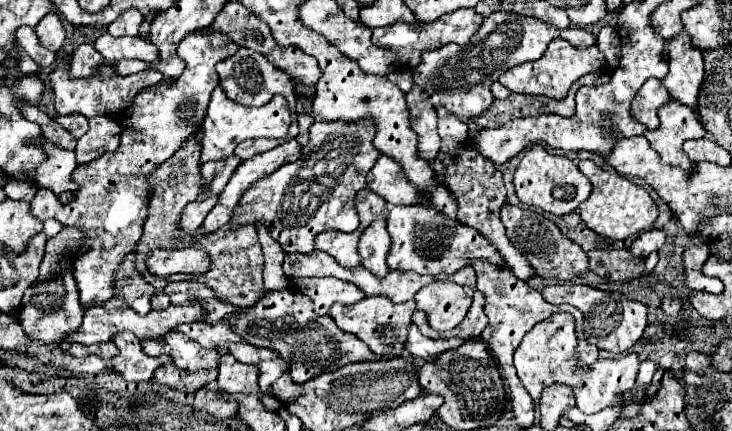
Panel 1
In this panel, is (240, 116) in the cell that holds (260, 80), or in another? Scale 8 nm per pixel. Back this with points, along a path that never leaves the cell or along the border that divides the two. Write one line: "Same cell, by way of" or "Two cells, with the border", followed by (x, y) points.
Two cells, with the border (220, 86), (231, 101), (236, 101), (247, 107), (266, 105), (275, 95), (282, 95), (287, 100), (288, 108), (292, 115), (292, 121), (286, 138)

